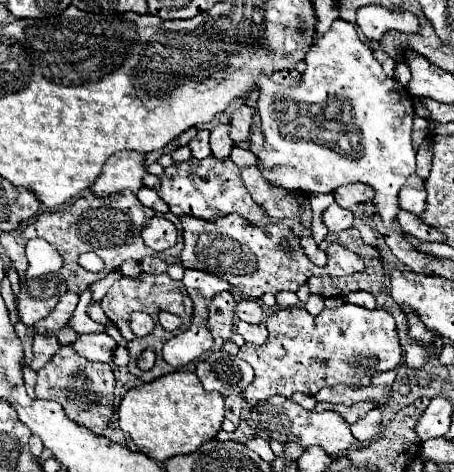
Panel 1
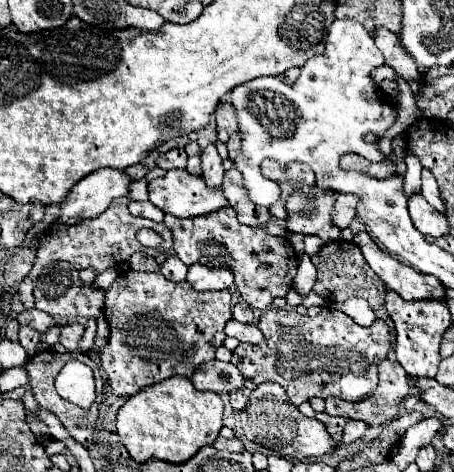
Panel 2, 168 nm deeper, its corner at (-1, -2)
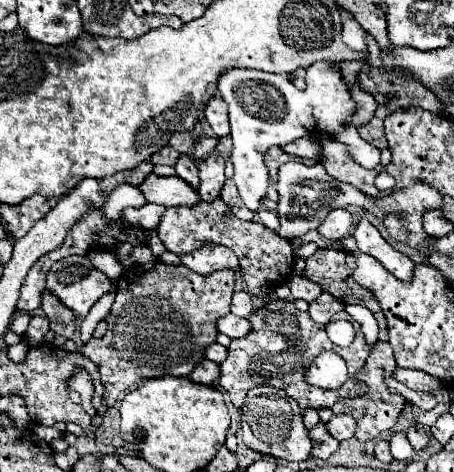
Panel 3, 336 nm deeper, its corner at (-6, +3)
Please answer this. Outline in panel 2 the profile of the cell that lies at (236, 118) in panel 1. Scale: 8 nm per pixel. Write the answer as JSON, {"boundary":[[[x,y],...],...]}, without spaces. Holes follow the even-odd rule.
{"boundary":[[[222,102],[216,108],[214,118],[216,118],[216,128],[218,128],[218,140],[220,142],[228,142],[228,138],[236,132],[236,126],[238,126],[238,122],[234,120],[232,106],[228,102]]]}

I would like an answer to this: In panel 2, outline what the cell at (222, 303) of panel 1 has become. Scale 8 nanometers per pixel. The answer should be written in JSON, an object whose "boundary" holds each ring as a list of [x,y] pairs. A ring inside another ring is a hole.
{"boundary":[[[122,272],[106,290],[104,316],[110,324],[110,338],[104,348],[98,348],[112,394],[132,396],[170,376],[190,378],[222,346],[224,326],[232,318],[230,308],[228,290],[196,292],[188,282],[166,280],[162,272]],[[188,348],[192,348],[192,364],[188,364]]]}

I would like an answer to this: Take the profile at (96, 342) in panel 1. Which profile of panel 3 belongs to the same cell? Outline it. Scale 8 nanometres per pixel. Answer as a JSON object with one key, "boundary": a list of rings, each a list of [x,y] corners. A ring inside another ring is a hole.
{"boundary":[[[47,291],[43,293],[41,309],[45,311],[45,315],[51,323],[51,331],[55,335],[63,335],[65,339],[73,339],[73,335],[77,333],[77,319],[75,319],[73,311],[69,311],[65,305],[61,305],[59,299],[55,299]]]}

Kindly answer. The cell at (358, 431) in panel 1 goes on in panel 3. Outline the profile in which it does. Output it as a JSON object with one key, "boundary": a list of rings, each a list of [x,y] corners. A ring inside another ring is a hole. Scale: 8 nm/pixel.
{"boundary":[[[333,415],[327,423],[327,429],[337,441],[351,439],[355,435],[355,419],[351,419],[351,415]]]}

